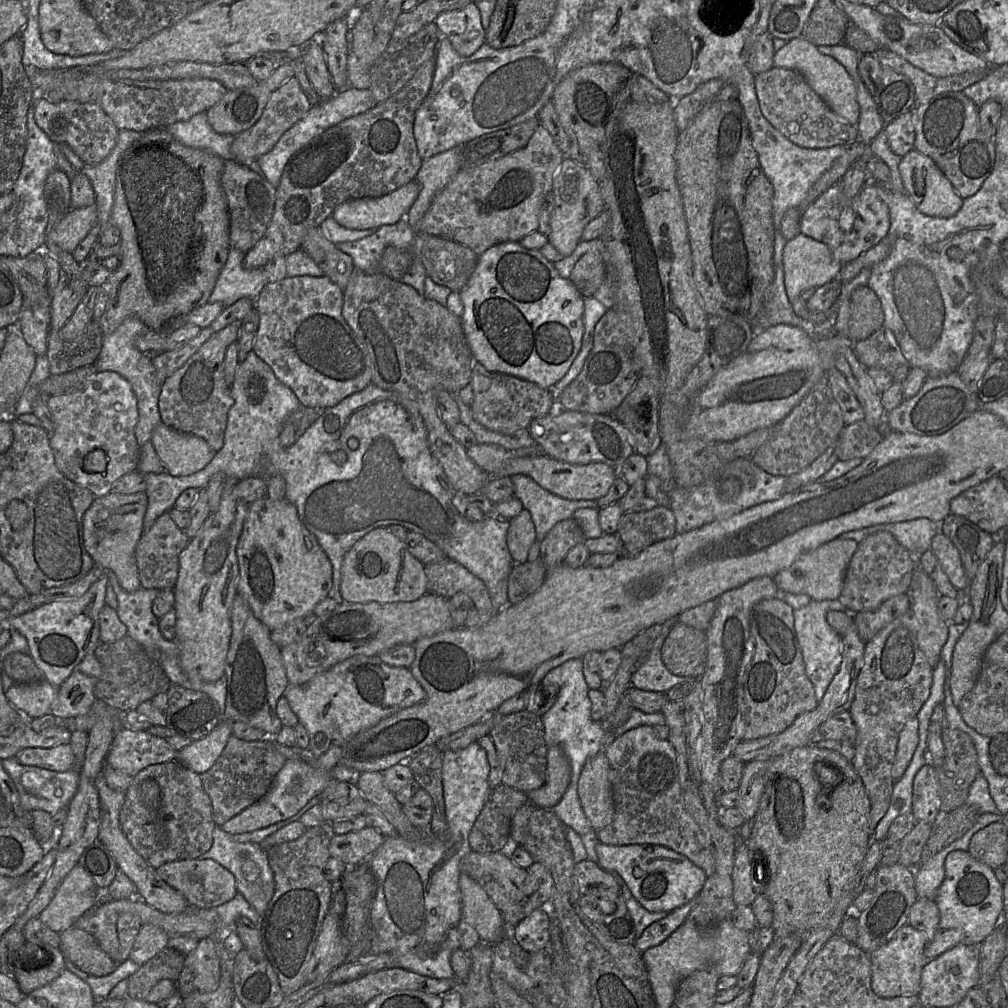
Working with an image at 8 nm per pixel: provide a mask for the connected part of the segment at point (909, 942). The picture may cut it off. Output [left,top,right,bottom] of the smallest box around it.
[869,924,932,998]

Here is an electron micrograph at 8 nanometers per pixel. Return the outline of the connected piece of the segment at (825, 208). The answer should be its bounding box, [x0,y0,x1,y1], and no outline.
[800,182,890,265]

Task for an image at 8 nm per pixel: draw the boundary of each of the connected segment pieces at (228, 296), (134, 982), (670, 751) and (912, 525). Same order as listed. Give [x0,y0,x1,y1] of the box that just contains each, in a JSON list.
[[210,248,268,307],[126,947,185,1000],[597,725,715,876],[838,518,940,556]]

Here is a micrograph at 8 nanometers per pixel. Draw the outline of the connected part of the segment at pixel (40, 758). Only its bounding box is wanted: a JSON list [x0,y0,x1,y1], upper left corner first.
[16,743,75,772]

